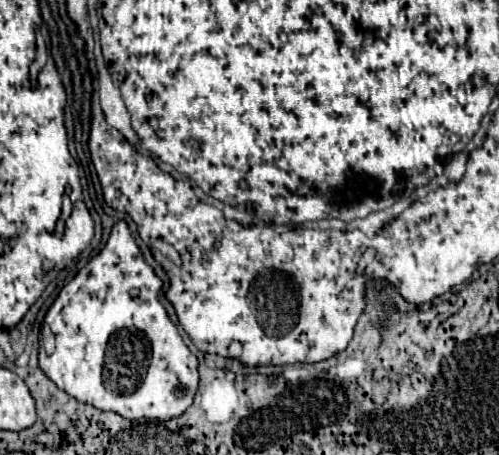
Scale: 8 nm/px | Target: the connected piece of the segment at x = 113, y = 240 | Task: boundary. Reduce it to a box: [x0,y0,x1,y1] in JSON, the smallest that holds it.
[39,221,199,421]

